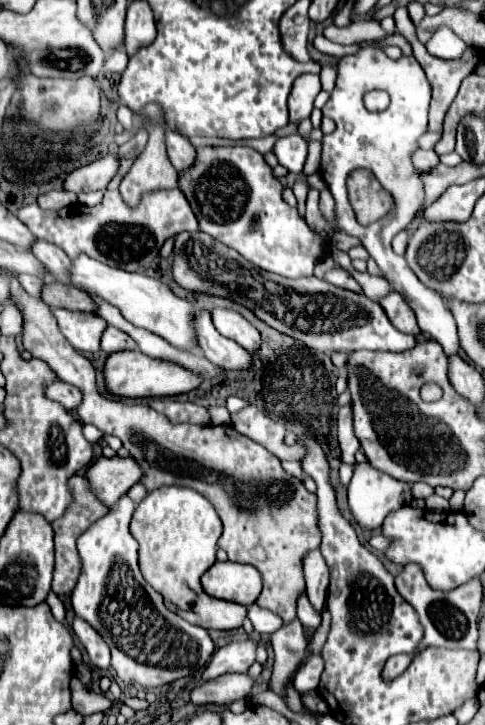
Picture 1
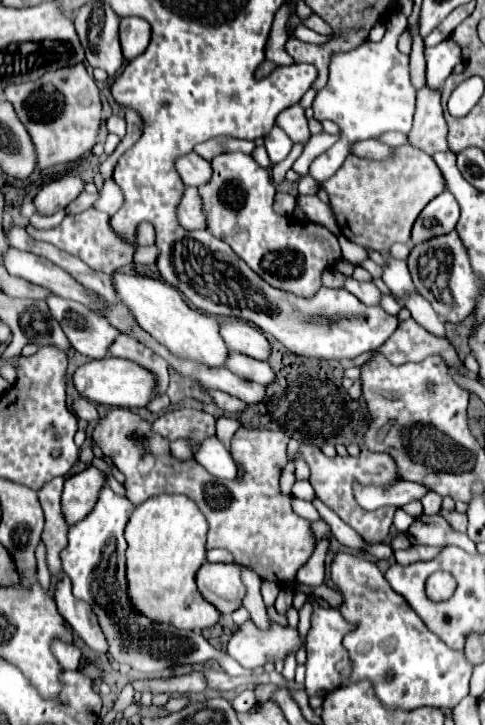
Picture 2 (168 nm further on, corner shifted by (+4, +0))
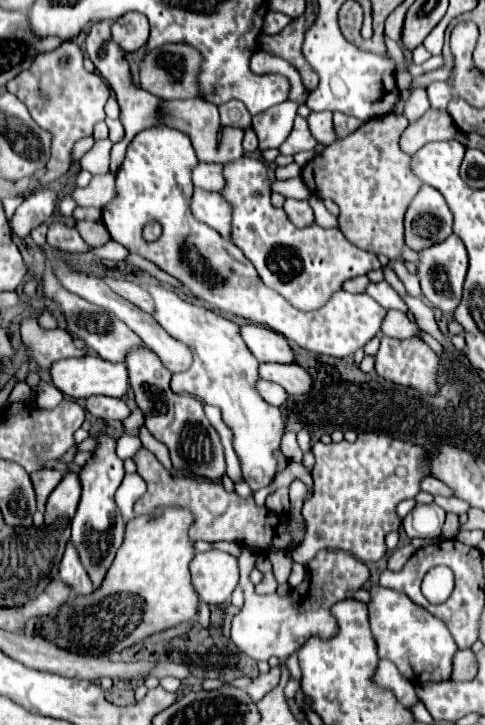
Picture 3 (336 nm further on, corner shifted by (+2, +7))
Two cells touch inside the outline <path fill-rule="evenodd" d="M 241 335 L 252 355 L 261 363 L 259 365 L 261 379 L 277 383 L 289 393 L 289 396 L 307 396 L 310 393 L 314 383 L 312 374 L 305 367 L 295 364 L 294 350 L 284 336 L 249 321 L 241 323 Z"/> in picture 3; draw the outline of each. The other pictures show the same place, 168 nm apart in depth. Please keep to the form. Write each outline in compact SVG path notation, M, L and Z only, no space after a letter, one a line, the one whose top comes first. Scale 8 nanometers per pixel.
M246 321L241 323L241 335L252 355L261 364L295 364L295 353L291 343L280 333Z
M262 363L259 374L261 379L283 387L289 396L307 396L314 383L309 370L297 364Z

